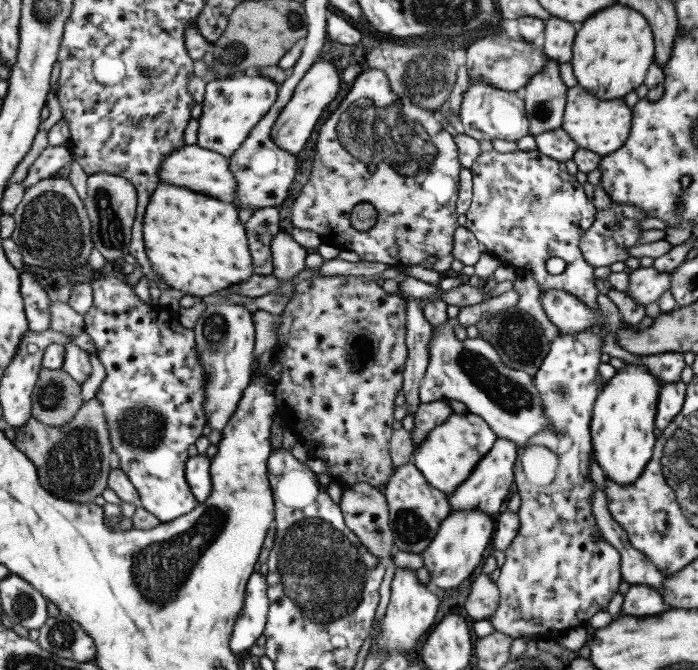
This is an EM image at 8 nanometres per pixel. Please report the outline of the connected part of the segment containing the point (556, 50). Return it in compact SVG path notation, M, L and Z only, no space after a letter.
M549 18L543 30L543 53L558 64L570 62L571 42L575 36L575 26L557 18Z

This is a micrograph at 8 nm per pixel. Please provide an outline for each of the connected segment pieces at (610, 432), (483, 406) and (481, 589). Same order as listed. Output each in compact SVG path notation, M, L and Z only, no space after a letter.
M624 363L617 371L607 371L607 382L601 384L593 404L589 434L592 457L604 476L618 486L633 485L649 462L657 429L654 426L659 394L657 378L641 364Z
M448 320L439 326L433 326L431 340L429 340L429 362L421 379L418 397L425 404L434 400L457 400L462 402L467 412L480 416L495 433L497 438L505 438L515 443L517 448L524 448L525 442L537 432L549 430L549 419L543 413L543 403L539 391L532 383L532 373L521 369L505 366L497 356L496 349L481 337L458 340L453 335L453 328Z
M481 572L469 587L471 587L471 590L469 590L467 600L463 605L465 612L473 621L487 620L497 610L500 600L499 590L495 582Z

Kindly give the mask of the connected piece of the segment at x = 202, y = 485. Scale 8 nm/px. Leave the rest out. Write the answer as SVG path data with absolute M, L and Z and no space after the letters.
M205 455L189 457L184 467L184 478L197 503L204 502L211 493L210 458Z

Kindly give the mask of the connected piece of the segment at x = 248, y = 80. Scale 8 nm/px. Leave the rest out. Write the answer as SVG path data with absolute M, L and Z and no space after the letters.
M241 74L206 81L200 104L201 115L196 120L197 146L217 152L228 159L251 132L251 128L271 109L271 104L277 98L278 85L259 74L253 77Z

